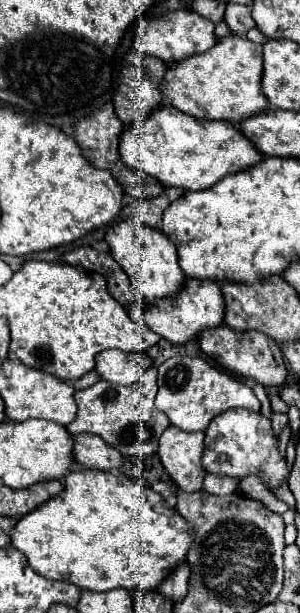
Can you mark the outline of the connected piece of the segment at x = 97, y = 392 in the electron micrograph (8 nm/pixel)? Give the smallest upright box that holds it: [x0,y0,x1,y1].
[67,369,169,457]

